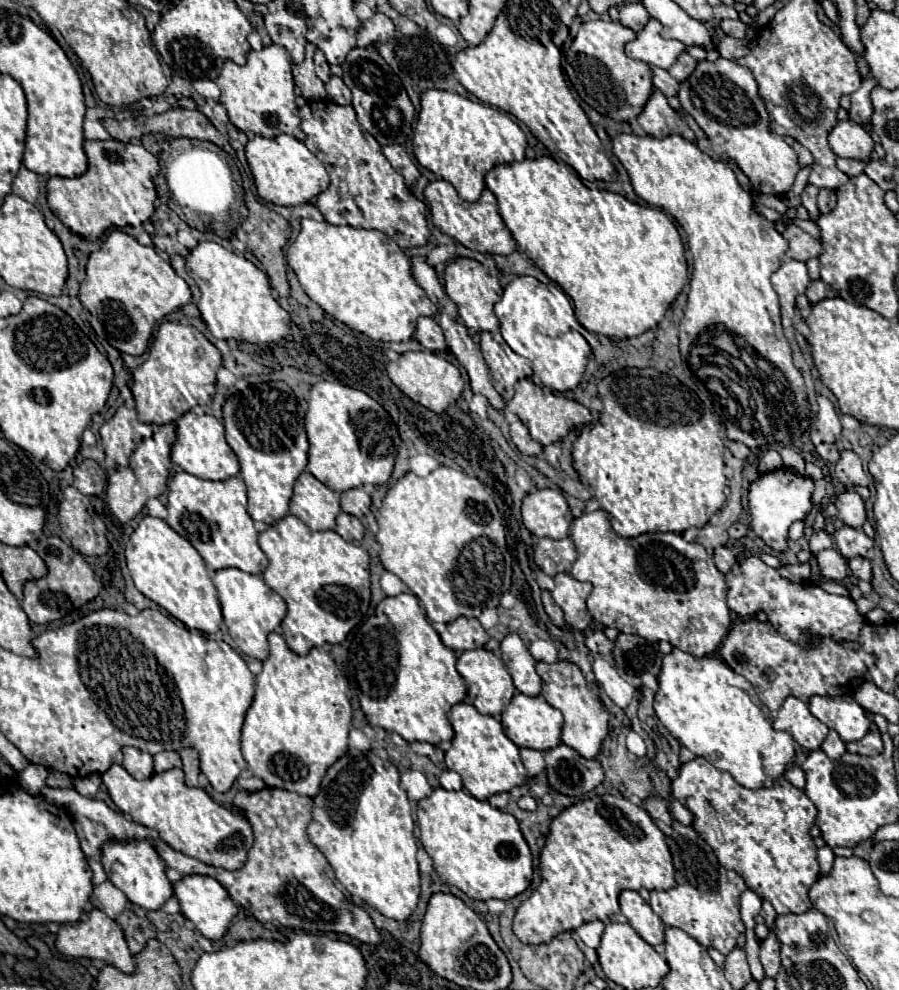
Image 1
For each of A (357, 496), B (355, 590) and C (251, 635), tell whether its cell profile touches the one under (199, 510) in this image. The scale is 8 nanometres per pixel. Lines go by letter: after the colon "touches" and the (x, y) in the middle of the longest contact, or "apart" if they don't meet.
A: apart
B: touches (262, 551)
C: touches (240, 569)

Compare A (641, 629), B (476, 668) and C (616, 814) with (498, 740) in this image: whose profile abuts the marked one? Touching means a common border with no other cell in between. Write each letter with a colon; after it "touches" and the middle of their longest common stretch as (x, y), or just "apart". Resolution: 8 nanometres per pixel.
A: apart
B: touches (479, 711)
C: apart

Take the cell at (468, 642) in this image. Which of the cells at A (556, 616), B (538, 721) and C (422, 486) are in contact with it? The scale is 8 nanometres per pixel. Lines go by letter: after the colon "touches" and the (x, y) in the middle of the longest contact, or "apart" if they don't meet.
A: apart
B: apart
C: touches (465, 616)

